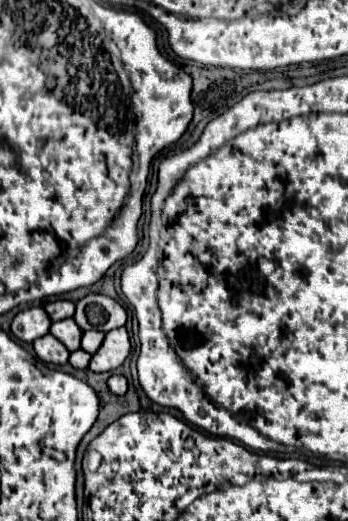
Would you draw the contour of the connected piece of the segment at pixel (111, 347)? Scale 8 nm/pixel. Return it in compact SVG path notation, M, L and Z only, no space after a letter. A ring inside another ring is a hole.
M117 328L117 330L109 330L105 334L103 344L99 346L99 350L91 356L89 362L89 370L91 372L109 372L119 368L125 358L129 356L131 344L129 344L129 336L125 328Z

